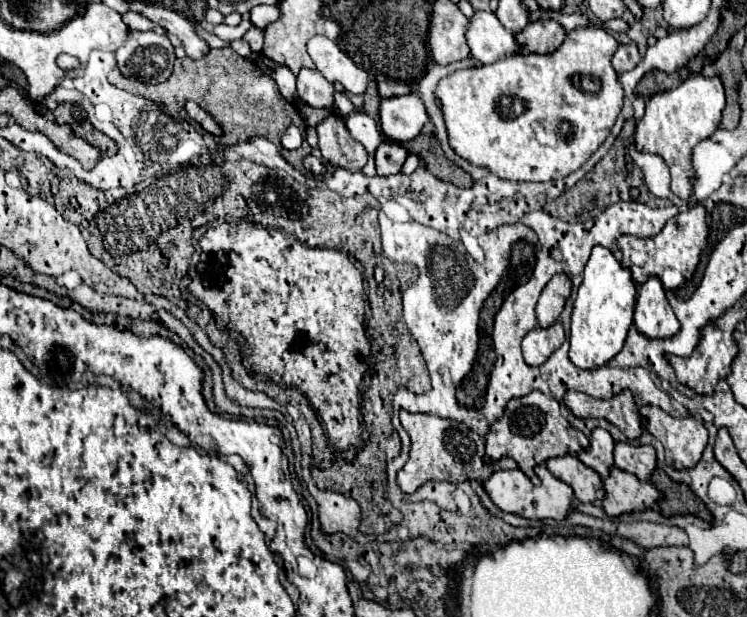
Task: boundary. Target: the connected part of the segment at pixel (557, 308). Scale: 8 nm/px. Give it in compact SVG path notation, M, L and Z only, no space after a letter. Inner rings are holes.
M558 273L548 281L536 305L536 319L540 327L550 327L552 323L558 321L566 297L570 297L570 291L572 291L572 281L566 273Z

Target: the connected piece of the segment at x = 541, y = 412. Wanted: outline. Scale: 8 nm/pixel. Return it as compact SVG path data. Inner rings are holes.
M532 391L526 397L510 399L504 415L490 425L486 433L486 455L492 461L500 457L512 457L520 471L524 471L528 477L534 477L534 467L538 463L570 453L566 443L568 435L578 437L570 423L560 415L560 403L540 391Z

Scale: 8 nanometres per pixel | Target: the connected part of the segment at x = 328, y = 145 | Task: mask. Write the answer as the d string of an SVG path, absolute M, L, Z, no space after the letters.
M330 115L318 123L316 131L318 149L326 163L332 167L346 167L348 171L362 171L368 161L368 153L358 141L350 137L346 125L336 115Z

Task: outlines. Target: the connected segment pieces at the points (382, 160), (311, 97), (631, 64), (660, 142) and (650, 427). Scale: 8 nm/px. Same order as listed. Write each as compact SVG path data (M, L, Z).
M384 141L376 151L376 171L380 175L398 173L408 157L408 151L396 141Z
M300 69L298 95L306 105L316 109L330 109L334 105L334 87L316 69Z
M628 43L628 45L618 45L616 53L612 55L612 67L616 69L616 73L624 73L634 69L640 63L640 53L636 43Z
M698 73L694 77L688 77L672 91L652 95L646 105L644 117L636 125L636 149L644 153L656 153L666 161L672 173L672 193L684 201L694 193L694 185L690 183L690 179L694 177L694 169L690 167L690 151L718 129L724 105L726 99L720 77L704 77Z
M640 407L644 429L650 431L666 449L666 463L674 469L692 469L706 447L708 431L694 417L672 417L660 407Z

